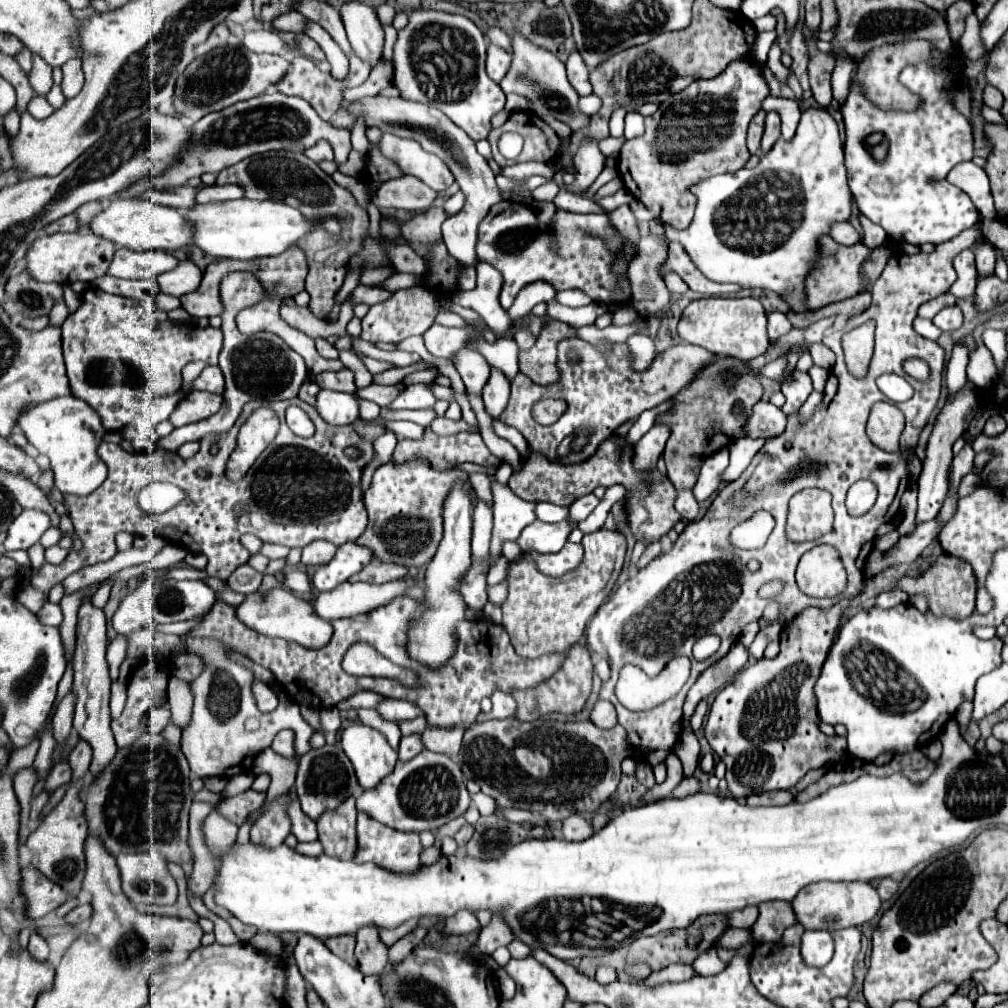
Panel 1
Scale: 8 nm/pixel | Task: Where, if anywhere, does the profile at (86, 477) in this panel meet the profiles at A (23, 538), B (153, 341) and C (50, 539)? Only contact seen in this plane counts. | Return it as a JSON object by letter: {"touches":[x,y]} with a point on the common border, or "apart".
{"A":"apart","B":{"touches":[92,409]},"C":"apart"}

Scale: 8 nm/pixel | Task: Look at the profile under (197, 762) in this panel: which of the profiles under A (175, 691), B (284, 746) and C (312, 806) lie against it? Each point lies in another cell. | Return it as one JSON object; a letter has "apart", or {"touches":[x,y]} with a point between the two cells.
{"A":{"touches":[192,705]},"B":{"touches":[292,742]},"C":{"touches":[305,753]}}

